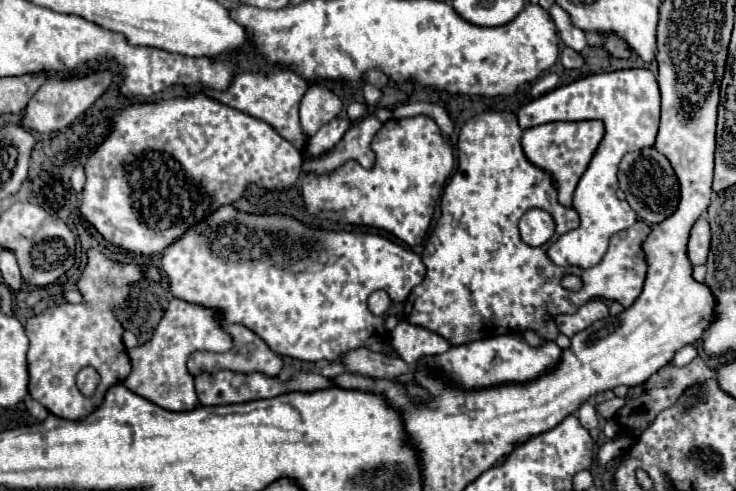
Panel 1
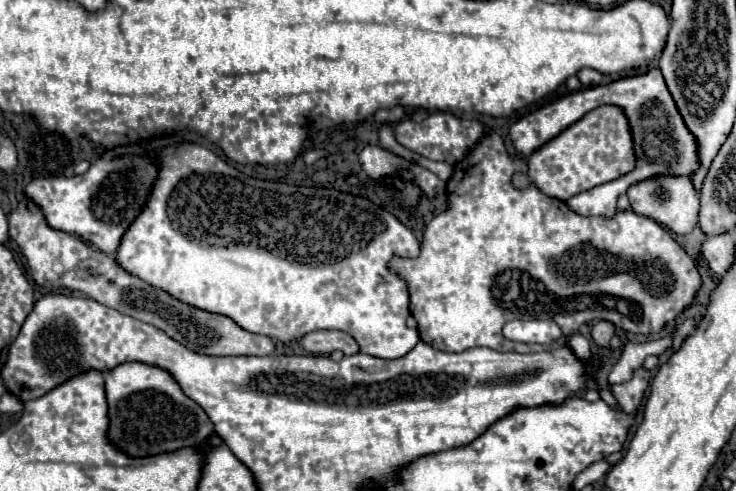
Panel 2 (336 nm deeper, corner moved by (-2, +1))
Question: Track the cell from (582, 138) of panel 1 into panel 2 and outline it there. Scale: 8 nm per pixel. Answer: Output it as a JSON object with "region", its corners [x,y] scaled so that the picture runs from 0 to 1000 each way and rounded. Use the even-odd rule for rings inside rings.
{"region":[[[818,214],[802,230],[796,230],[788,246],[769,259],[761,275],[731,299],[717,324],[715,352],[698,352],[696,373],[701,385],[712,385],[717,377],[728,377],[736,393],[755,401],[761,409],[772,409],[774,401],[832,369],[864,336],[861,316],[861,283],[856,246],[845,218]]]}

